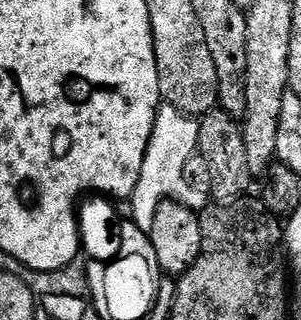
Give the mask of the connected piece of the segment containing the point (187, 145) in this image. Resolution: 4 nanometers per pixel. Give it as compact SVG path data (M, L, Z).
M161 102L156 111L154 129L150 133L150 145L146 149L146 161L142 161L142 173L138 177L138 185L132 190L130 204L132 203L131 222L136 223L138 229L147 232L154 225L154 213L158 213L158 205L166 199L179 199L184 195L183 180L181 178L181 167L188 158L188 153L199 145L200 124L193 116L184 115L174 105Z

